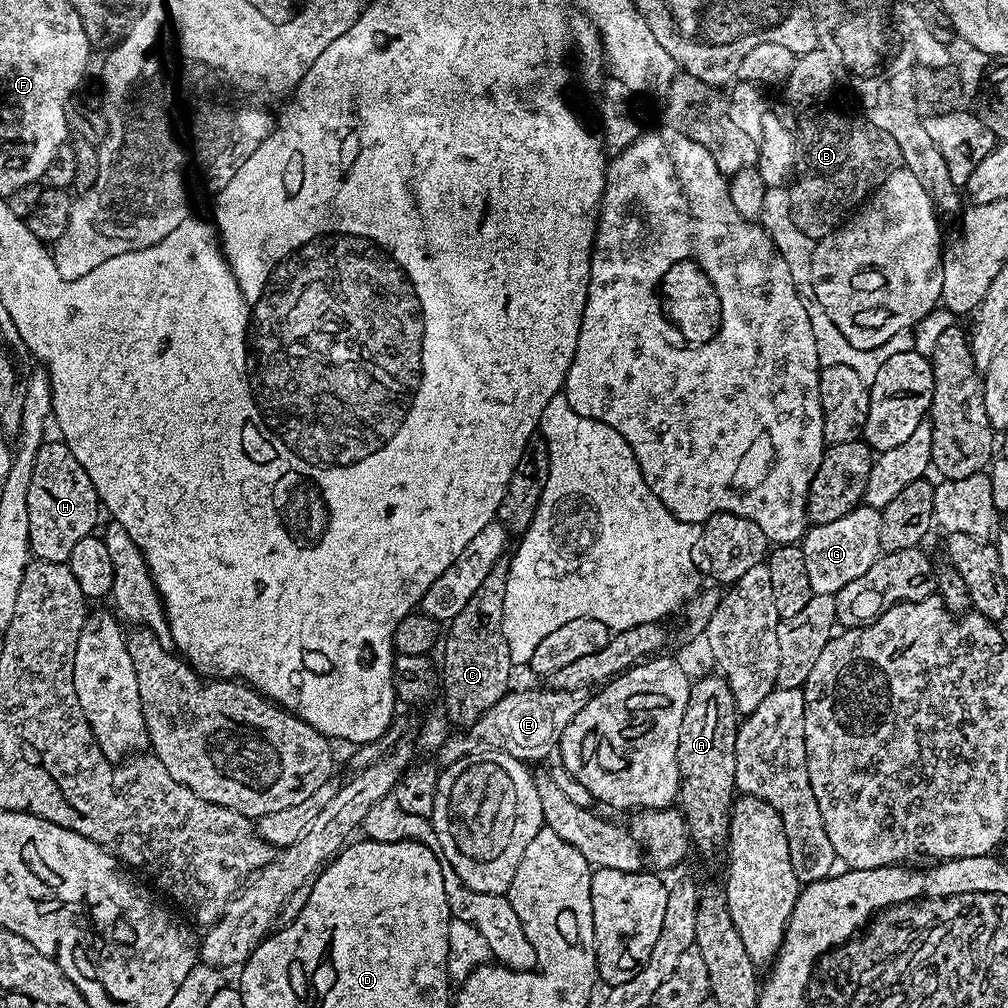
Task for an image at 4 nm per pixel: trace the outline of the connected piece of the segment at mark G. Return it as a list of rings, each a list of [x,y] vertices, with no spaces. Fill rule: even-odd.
[[[857,506],[842,518],[834,522],[811,525],[803,533],[802,549],[806,577],[809,578],[809,590],[817,596],[835,596],[846,582],[860,578],[874,566],[876,557],[881,555],[878,542],[880,514],[877,509]]]

